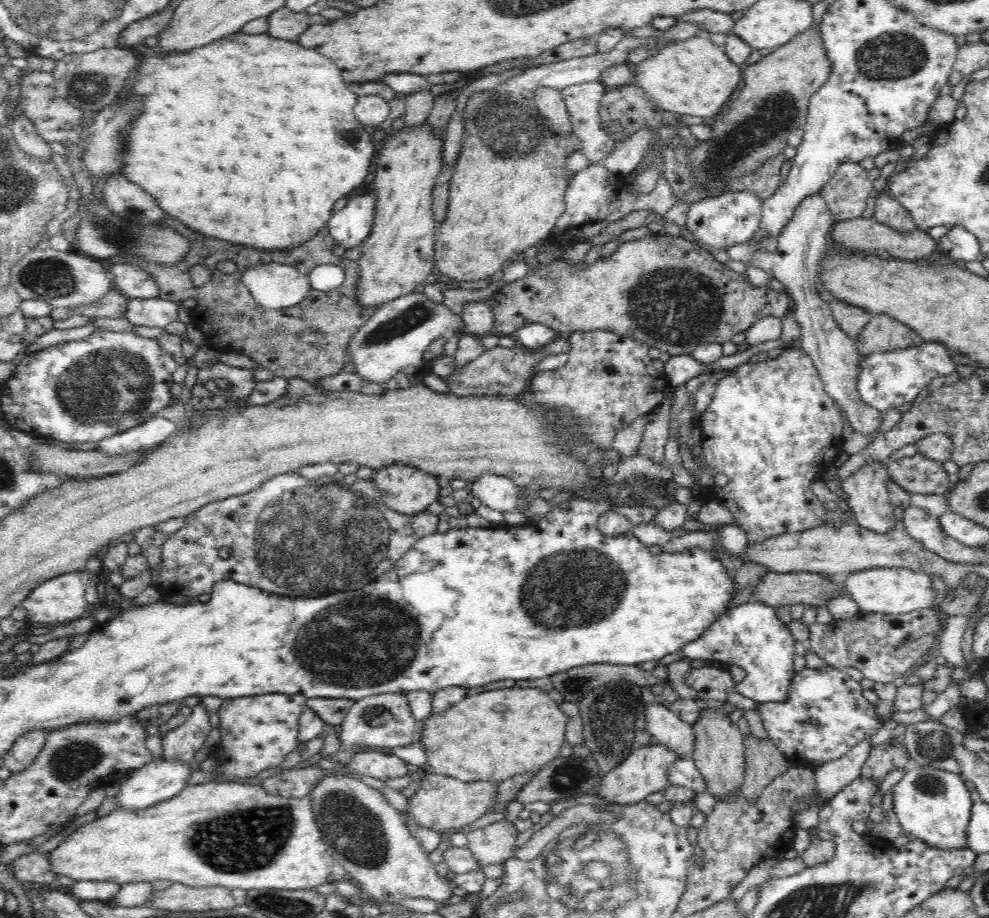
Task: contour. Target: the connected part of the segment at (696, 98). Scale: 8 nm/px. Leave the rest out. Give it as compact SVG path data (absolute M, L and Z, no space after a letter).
M706 36L671 41L658 49L658 54L649 55L633 66L633 82L644 89L648 98L662 110L710 121L722 112L725 102L742 84L745 68L734 64L726 51Z

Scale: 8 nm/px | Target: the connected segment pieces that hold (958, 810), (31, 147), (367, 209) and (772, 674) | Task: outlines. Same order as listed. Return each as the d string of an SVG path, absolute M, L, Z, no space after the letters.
M928 765L907 767L902 779L891 788L893 810L903 832L940 849L966 849L973 802L964 781L959 774Z
M25 114L9 119L7 124L20 150L34 158L39 158L42 162L51 160L52 148L38 134L34 123Z
M352 192L348 197L347 204L336 214L333 214L332 218L328 220L327 227L336 244L344 246L344 248L352 248L352 246L361 246L363 240L368 238L372 225L375 220L375 208L376 208L376 193L364 192L364 194L356 194Z
M745 602L730 607L707 631L696 640L687 642L681 651L686 659L736 664L746 671L745 679L736 684L740 695L756 701L780 702L787 698L788 689L794 675L794 643L797 640L790 632L789 625L781 622L774 607L760 603Z

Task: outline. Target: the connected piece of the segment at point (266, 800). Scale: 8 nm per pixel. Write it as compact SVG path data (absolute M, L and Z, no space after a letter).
M209 781L188 785L168 800L144 810L117 809L82 825L50 852L54 876L124 884L169 880L186 886L224 886L280 890L313 890L319 884L347 878L344 867L332 858L322 840L308 795L284 798L254 784Z

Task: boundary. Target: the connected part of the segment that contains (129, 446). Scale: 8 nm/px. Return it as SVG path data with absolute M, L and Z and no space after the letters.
M155 417L130 430L104 438L94 446L94 451L110 456L122 457L152 449L167 440L176 430L177 424L168 419Z

